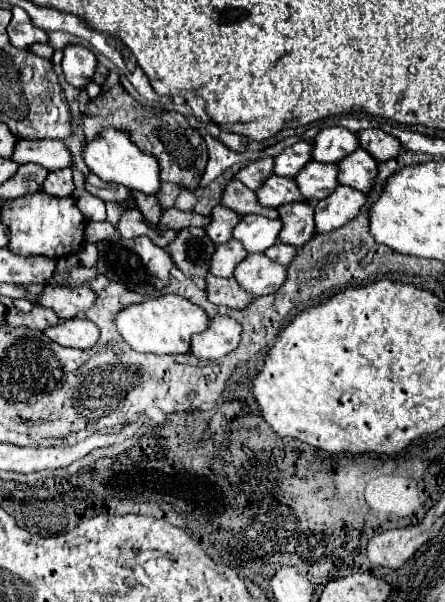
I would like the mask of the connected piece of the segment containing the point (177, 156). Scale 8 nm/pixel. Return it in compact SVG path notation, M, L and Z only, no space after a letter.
M116 71L110 73L110 77L106 79L106 83L102 87L102 93L98 95L98 99L94 99L88 105L86 115L82 117L82 129L84 129L86 139L100 139L102 131L108 127L128 133L130 141L136 143L136 147L140 147L140 151L154 155L160 163L160 179L162 181L176 183L192 193L200 187L200 179L202 179L202 173L206 169L206 161L208 161L206 143L200 137L200 133L196 129L192 129L188 125L188 121L176 111L162 113L158 109L144 107L138 101L134 101L122 89Z

